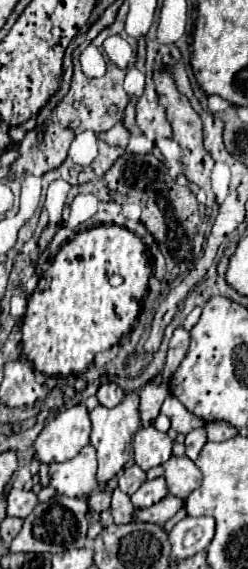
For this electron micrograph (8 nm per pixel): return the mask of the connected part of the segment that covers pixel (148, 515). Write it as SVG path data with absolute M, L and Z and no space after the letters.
M167 494L161 502L157 502L155 506L147 508L147 510L137 510L137 518L141 522L151 522L151 524L159 524L163 526L167 520L171 520L181 508L185 506L183 498L175 498L171 494Z

